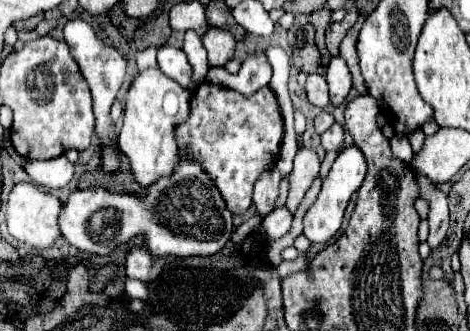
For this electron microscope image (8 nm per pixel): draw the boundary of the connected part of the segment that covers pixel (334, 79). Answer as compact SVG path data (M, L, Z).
M333 57L327 65L327 83L329 83L329 95L331 103L339 105L345 101L351 89L351 73L347 69L347 63L341 57Z

